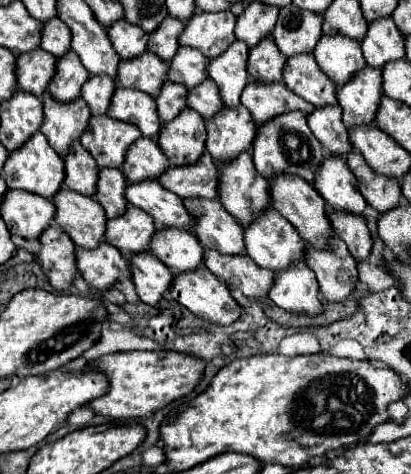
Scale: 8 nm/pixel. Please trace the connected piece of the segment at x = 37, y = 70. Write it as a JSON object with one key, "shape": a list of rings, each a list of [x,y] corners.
{"shape":[[[42,48],[30,54],[20,54],[16,60],[18,88],[42,98],[50,80],[56,74],[56,62],[58,60],[50,52],[44,52]]]}

